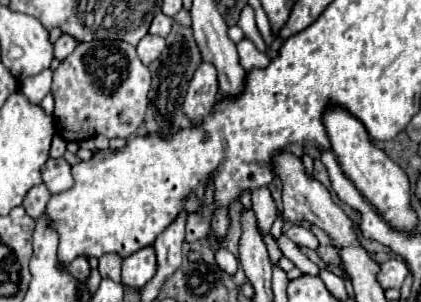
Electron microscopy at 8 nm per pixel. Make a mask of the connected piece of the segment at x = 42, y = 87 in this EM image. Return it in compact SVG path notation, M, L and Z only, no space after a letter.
M49 68L43 70L39 76L29 76L27 80L21 82L19 92L21 92L31 104L39 104L39 102L45 98L45 94L49 92L49 88L51 88L51 76L53 76L53 72L51 72Z

